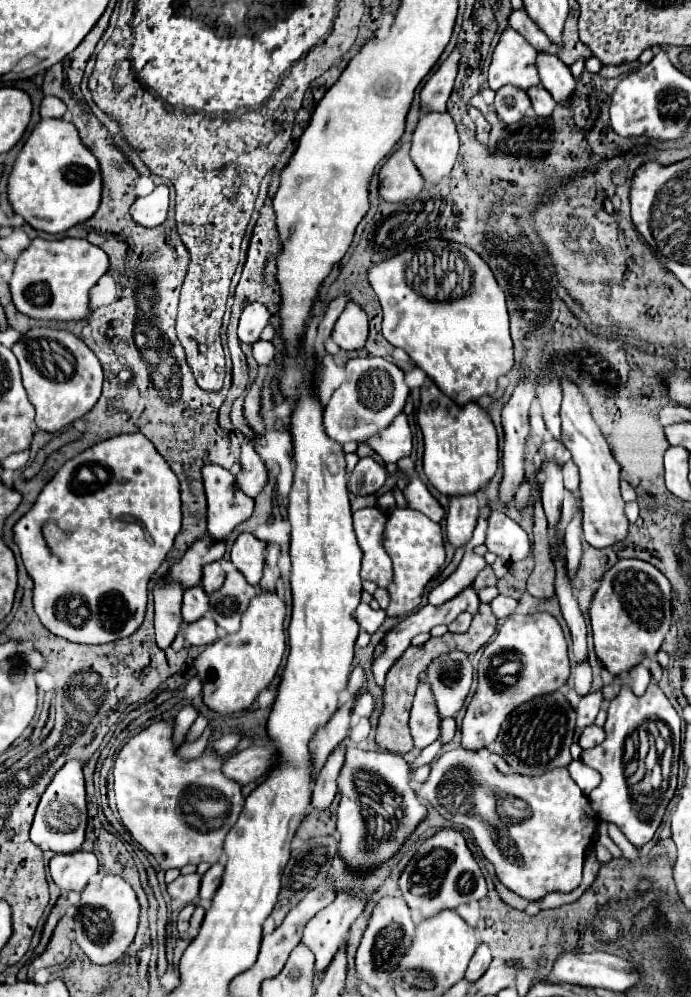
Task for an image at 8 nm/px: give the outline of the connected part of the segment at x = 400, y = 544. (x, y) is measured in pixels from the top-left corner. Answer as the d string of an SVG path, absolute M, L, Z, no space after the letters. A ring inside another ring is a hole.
M395 507L393 513L389 515L387 527L385 527L385 549L389 551L391 559L393 559L393 583L389 585L389 595L391 595L391 603L387 607L387 615L403 615L407 611L413 611L423 593L425 593L425 585L427 581L431 581L441 565L445 563L445 547L443 547L443 533L439 523L429 521L429 517L425 517L423 513L417 513L415 509L399 509Z

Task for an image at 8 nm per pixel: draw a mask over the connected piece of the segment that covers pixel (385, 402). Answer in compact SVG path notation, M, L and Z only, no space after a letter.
M385 357L349 359L345 373L347 379L333 391L323 409L323 425L327 435L337 443L361 443L393 423L393 417L397 417L407 403L409 387L403 381L403 371Z

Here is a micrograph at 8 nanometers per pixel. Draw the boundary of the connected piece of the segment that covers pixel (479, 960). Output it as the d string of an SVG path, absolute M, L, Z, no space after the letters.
M479 945L475 955L473 955L473 961L467 967L465 979L477 981L489 969L489 963L491 963L491 949L489 949L489 945Z

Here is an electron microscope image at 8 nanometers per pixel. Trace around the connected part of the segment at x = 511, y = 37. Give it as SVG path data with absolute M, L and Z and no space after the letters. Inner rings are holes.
M507 27L493 51L489 87L497 91L499 87L511 83L521 89L529 89L541 83L535 69L535 55L537 51L533 45L529 45L529 41L525 41L525 37L521 37L513 27Z

